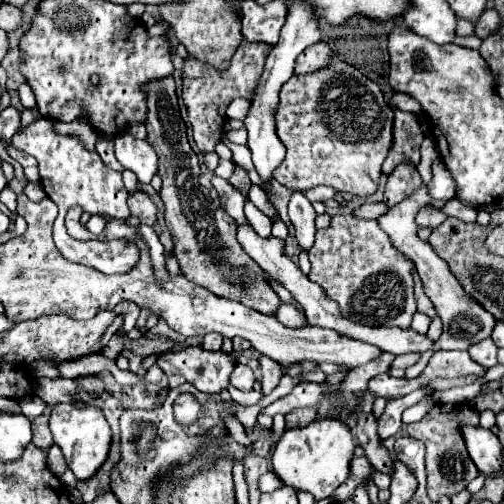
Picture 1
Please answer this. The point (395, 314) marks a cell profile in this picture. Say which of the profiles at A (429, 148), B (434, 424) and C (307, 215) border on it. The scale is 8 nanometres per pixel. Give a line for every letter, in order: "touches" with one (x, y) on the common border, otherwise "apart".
A: touches (394, 244)
B: apart
C: touches (314, 241)

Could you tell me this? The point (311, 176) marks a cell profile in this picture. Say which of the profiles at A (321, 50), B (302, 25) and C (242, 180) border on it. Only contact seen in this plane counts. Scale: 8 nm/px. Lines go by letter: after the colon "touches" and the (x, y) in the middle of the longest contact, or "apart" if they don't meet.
A: touches (317, 69)
B: touches (276, 128)
C: apart

